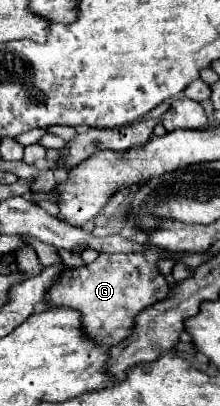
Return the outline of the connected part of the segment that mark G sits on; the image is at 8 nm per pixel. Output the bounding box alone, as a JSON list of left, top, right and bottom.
[44,253,170,347]

